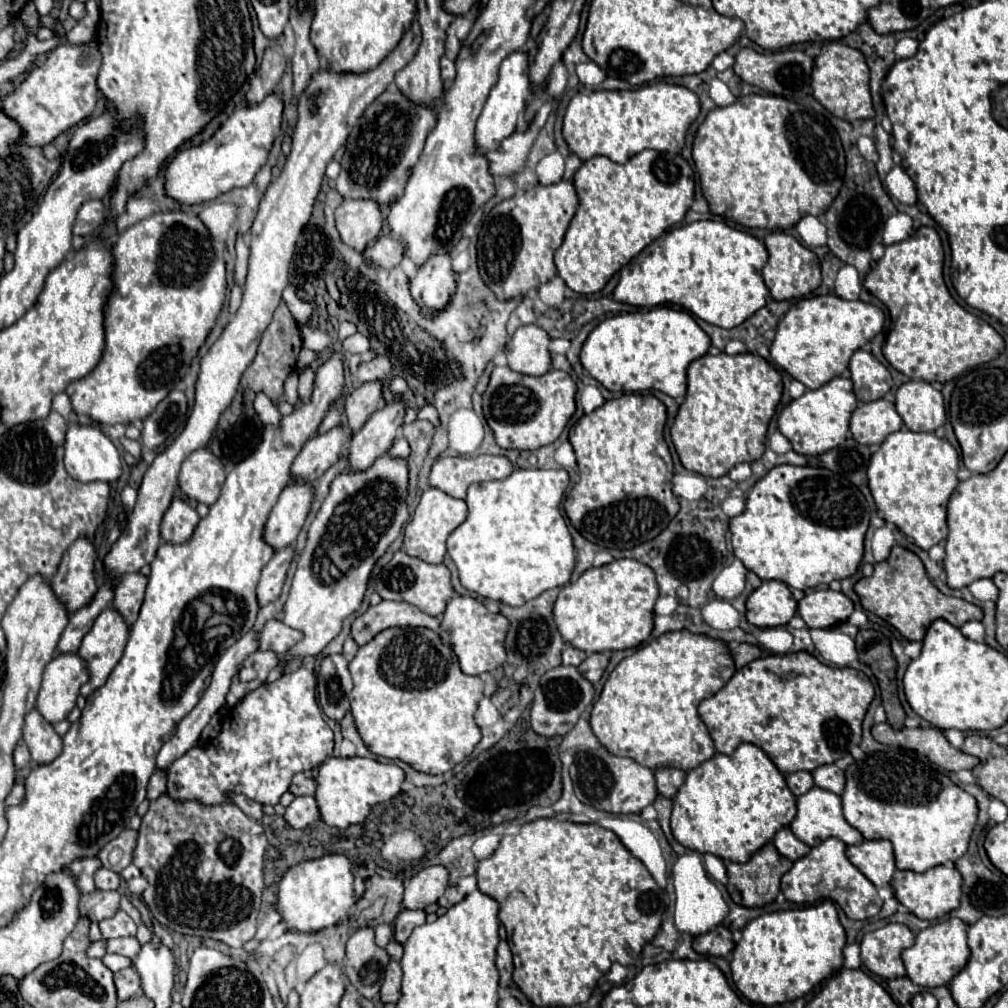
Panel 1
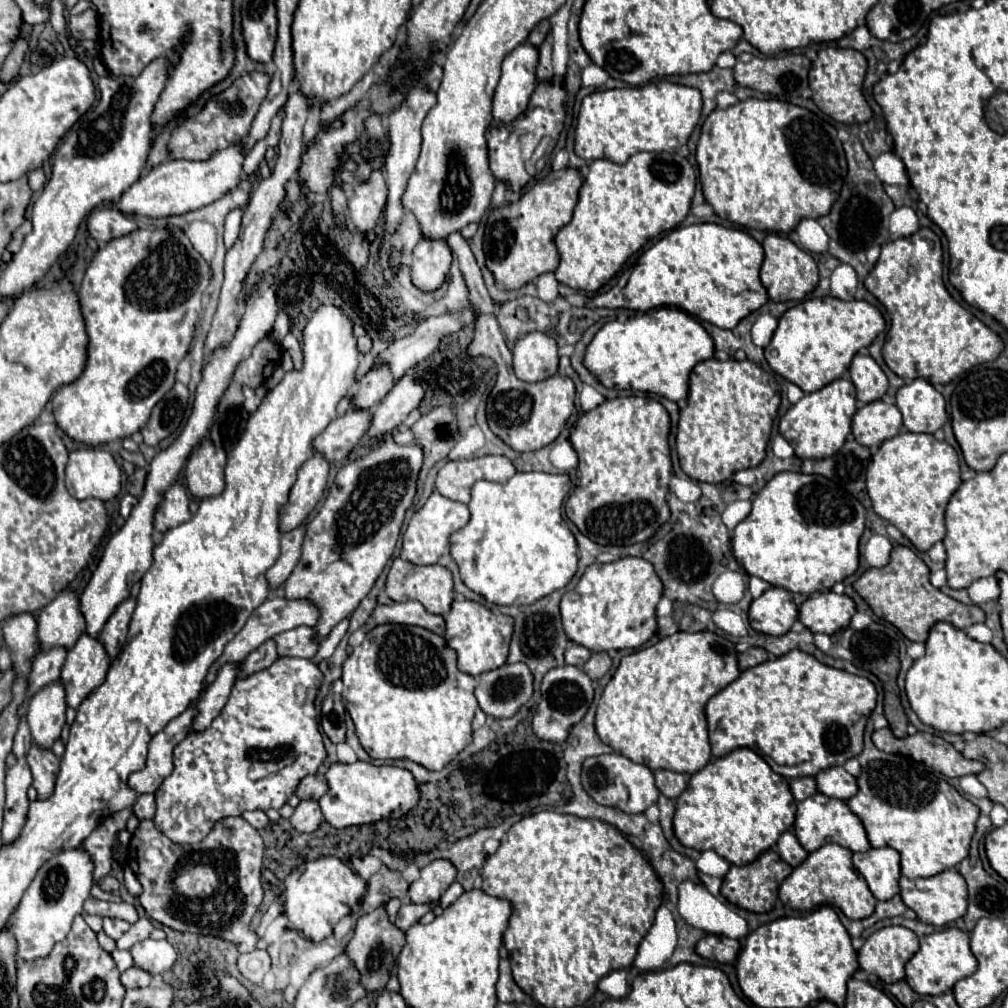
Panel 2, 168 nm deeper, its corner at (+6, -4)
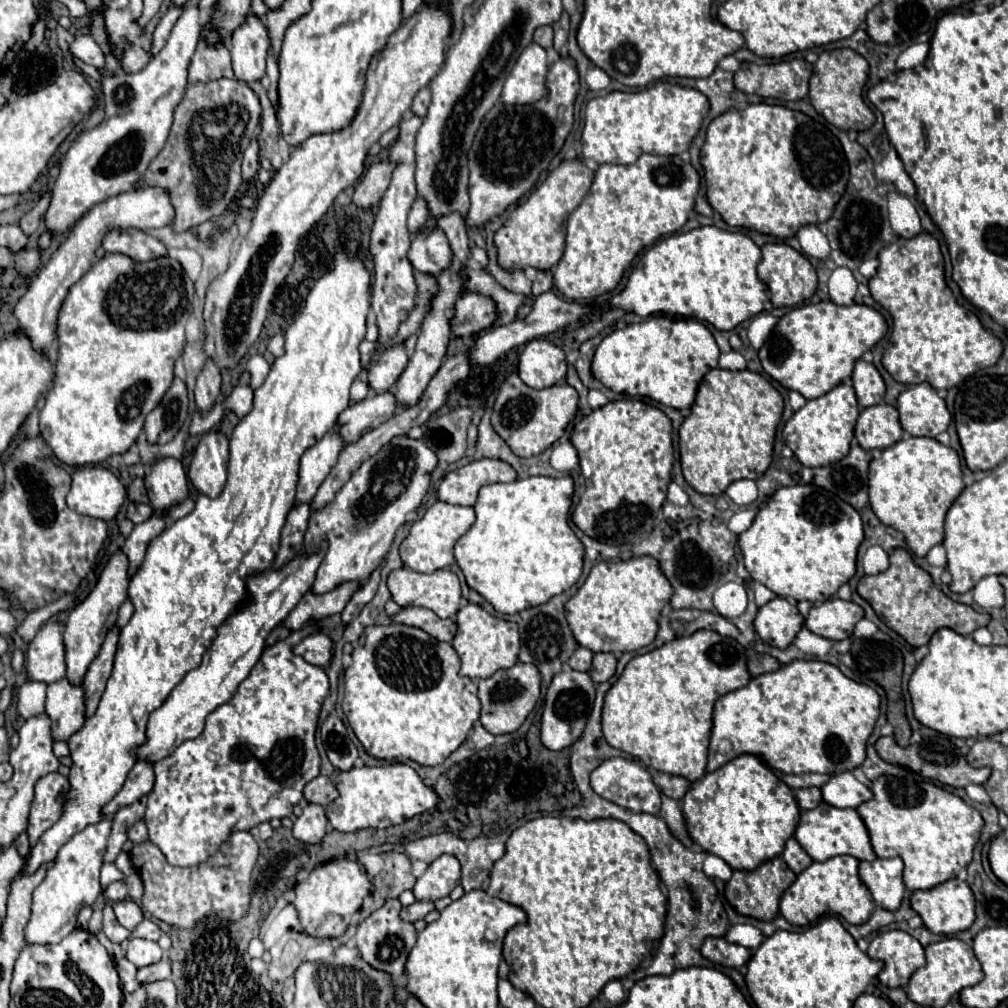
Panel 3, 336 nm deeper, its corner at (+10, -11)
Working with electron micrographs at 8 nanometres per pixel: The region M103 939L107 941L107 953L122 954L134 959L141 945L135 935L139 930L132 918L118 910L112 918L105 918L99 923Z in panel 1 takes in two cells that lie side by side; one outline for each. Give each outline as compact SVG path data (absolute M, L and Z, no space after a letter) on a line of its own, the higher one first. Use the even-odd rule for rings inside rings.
M118 910L112 918L105 918L99 923L99 928L103 939L106 941L113 938L121 938L125 936L134 936L139 927L132 921L132 918L124 912Z
M136 935L113 938L107 941L107 953L122 954L122 956L127 956L131 959L137 956L140 949L141 945Z

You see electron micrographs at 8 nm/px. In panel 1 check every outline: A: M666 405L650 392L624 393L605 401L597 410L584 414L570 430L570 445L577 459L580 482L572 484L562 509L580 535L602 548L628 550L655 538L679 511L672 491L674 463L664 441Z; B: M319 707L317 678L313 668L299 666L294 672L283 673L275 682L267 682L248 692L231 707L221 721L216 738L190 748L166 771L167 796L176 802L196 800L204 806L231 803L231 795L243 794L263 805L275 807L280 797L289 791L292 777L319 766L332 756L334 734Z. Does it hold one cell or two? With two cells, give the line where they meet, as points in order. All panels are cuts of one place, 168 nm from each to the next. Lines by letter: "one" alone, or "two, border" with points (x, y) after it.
A: one
B: one

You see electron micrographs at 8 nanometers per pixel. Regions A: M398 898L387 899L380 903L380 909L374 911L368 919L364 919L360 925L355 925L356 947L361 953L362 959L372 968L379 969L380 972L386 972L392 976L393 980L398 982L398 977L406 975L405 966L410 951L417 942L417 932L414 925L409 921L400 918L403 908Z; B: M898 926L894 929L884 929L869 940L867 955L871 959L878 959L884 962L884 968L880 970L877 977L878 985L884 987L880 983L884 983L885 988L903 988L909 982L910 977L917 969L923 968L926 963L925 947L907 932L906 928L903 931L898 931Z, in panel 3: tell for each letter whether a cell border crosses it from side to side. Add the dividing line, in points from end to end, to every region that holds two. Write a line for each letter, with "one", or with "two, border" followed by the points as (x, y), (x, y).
A: one
B: one

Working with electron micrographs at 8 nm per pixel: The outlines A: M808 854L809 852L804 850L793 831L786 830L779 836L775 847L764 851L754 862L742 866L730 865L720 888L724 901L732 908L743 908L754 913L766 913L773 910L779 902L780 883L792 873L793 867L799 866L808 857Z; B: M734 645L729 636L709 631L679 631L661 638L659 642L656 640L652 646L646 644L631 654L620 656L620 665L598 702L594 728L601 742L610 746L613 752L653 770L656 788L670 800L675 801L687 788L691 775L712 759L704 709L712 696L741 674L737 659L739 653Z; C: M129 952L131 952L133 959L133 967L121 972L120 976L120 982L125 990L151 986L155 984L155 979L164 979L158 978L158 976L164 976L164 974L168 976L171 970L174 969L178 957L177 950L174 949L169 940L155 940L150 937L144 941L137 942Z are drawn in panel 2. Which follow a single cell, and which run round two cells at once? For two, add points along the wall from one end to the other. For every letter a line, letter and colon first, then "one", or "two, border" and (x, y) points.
A: two, border (774, 848), (789, 865), (793, 866)
B: two, border (653, 771), (656, 769), (671, 769), (690, 775)
C: two, border (133, 967), (139, 967), (147, 971), (154, 979)

